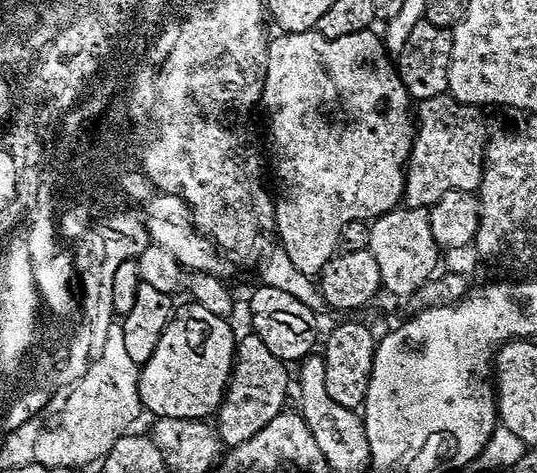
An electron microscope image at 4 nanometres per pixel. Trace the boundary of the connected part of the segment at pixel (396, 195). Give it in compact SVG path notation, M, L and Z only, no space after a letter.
M365 30L346 34L342 38L326 39L321 32L285 32L276 34L268 42L268 61L266 62L266 74L264 85L267 87L265 100L268 100L268 108L272 111L272 140L276 155L276 171L279 172L279 181L275 187L280 191L275 197L276 227L275 235L280 235L279 247L284 249L286 258L294 262L297 270L302 274L313 278L319 277L320 271L326 266L326 262L337 255L338 234L346 222L355 220L373 221L384 212L397 207L404 199L404 166L408 163L408 155L412 149L414 135L414 112L410 107L410 97L406 86L402 86L399 74L396 73L390 54L384 48L384 41L375 31Z

